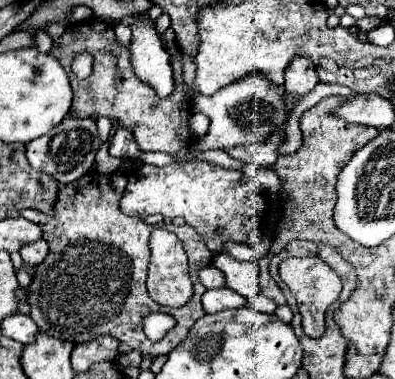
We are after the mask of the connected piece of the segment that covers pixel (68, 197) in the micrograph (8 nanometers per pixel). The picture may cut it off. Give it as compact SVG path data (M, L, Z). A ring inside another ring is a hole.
M87 172L75 184L67 184L59 190L55 216L45 216L35 210L23 210L21 216L33 220L43 228L43 240L49 244L49 258L37 266L33 282L27 290L31 304L31 318L41 332L69 342L89 342L101 334L115 336L119 340L119 352L127 354L141 350L149 356L169 354L177 344L181 344L189 328L199 320L205 310L201 306L201 296L205 292L199 282L197 272L211 264L213 254L207 250L205 240L189 226L165 226L169 232L177 234L183 242L187 258L191 258L191 280L193 296L187 304L179 308L169 308L155 304L145 290L147 264L149 264L149 236L153 226L147 226L137 216L127 216L121 212L119 202L127 184L125 172L99 174ZM151 312L163 312L175 318L175 328L159 342L151 342L143 332L143 318Z

